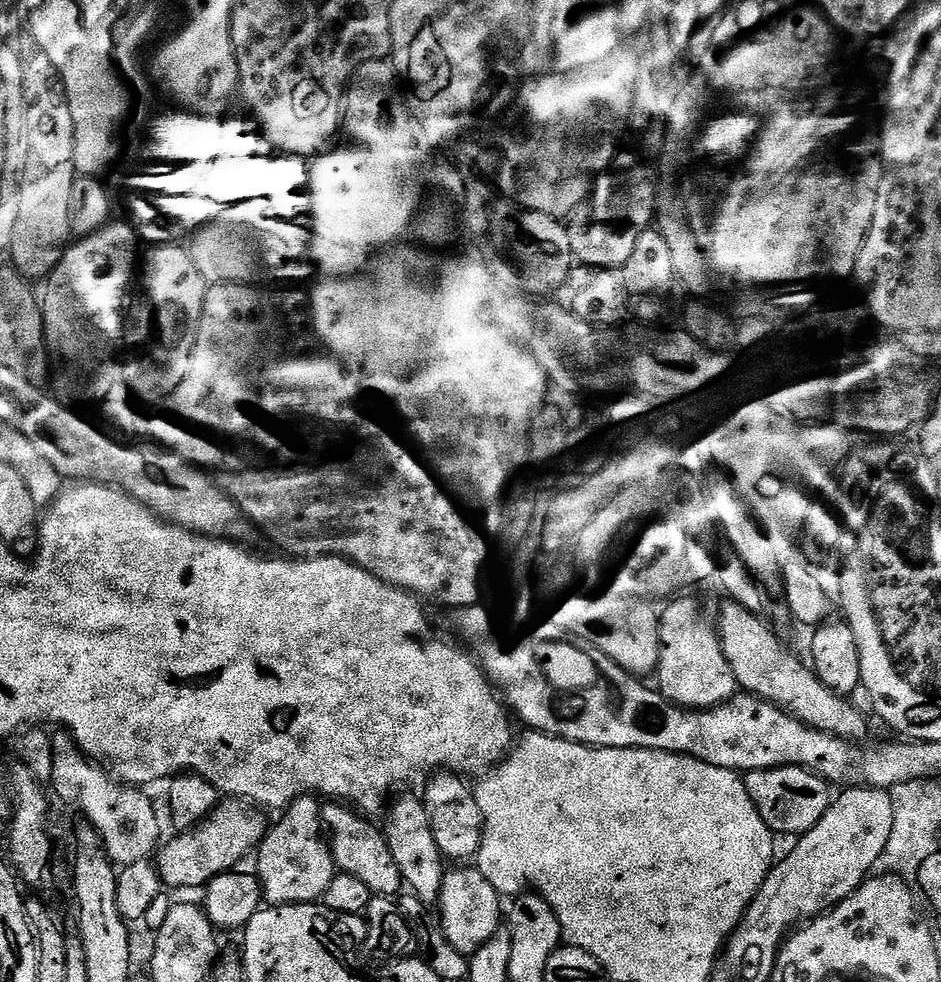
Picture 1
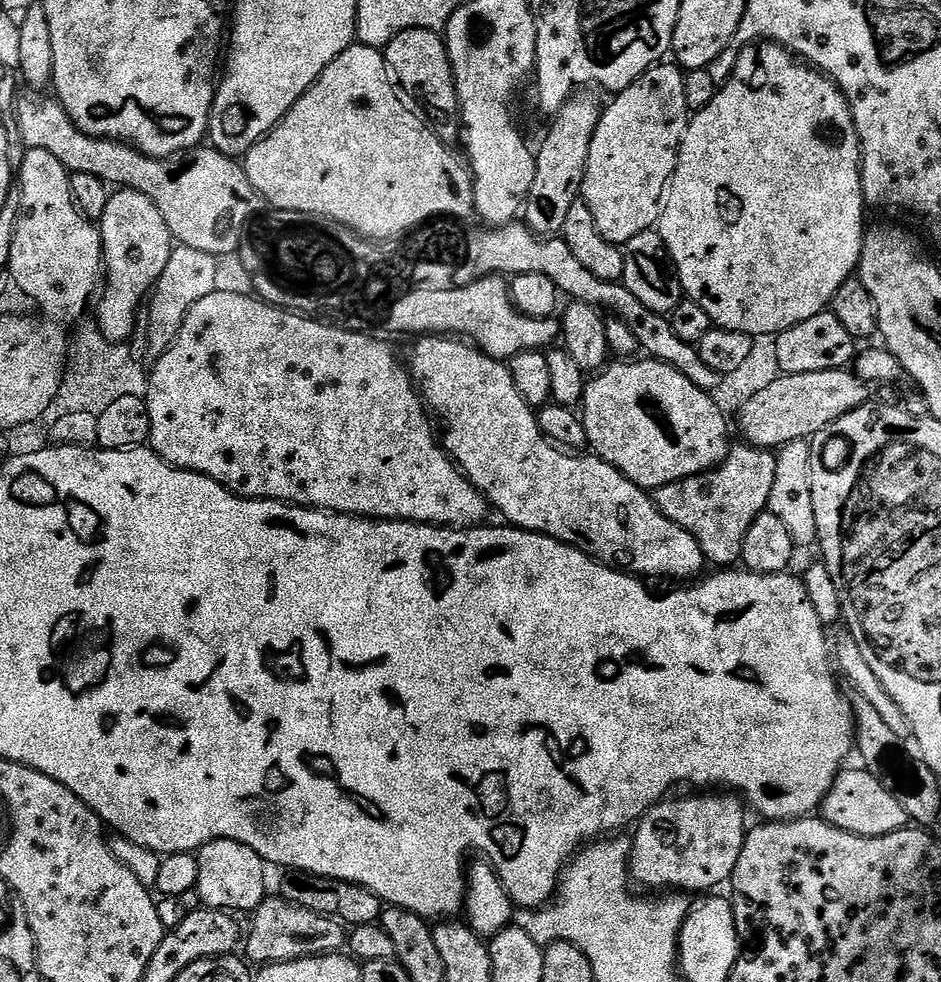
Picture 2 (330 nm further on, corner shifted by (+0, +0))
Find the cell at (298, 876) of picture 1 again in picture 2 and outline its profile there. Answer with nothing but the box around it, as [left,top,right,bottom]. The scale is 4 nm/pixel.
[246,898,345,965]

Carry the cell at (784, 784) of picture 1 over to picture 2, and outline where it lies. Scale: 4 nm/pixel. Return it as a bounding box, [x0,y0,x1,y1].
[822,767,910,838]

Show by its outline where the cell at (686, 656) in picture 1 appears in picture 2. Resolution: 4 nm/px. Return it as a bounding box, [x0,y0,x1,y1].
[628,790,746,894]

